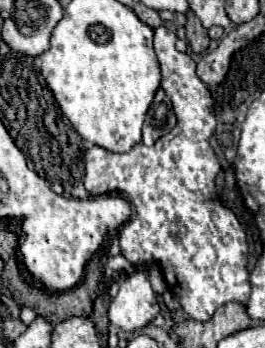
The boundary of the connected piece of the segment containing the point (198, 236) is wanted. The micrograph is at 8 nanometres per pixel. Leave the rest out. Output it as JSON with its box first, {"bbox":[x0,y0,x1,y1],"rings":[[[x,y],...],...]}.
{"bbox":[85,27,249,321],"rings":[[[157,27],[153,37],[153,47],[161,65],[161,87],[169,95],[173,103],[173,111],[177,115],[177,125],[167,137],[161,137],[153,147],[145,147],[143,143],[135,145],[127,153],[111,153],[101,147],[91,147],[85,155],[85,189],[91,195],[109,195],[117,191],[129,201],[133,207],[133,215],[129,221],[123,223],[119,233],[121,241],[121,255],[131,261],[157,261],[163,267],[165,281],[183,305],[183,311],[193,321],[209,321],[217,307],[227,301],[241,301],[247,303],[249,299],[249,271],[247,271],[247,257],[249,245],[243,226],[235,213],[223,206],[216,198],[215,177],[221,171],[221,165],[209,145],[209,137],[215,131],[215,115],[211,111],[211,95],[209,89],[201,83],[195,75],[195,61],[187,53],[179,53],[175,49],[177,35],[167,27]]]}

